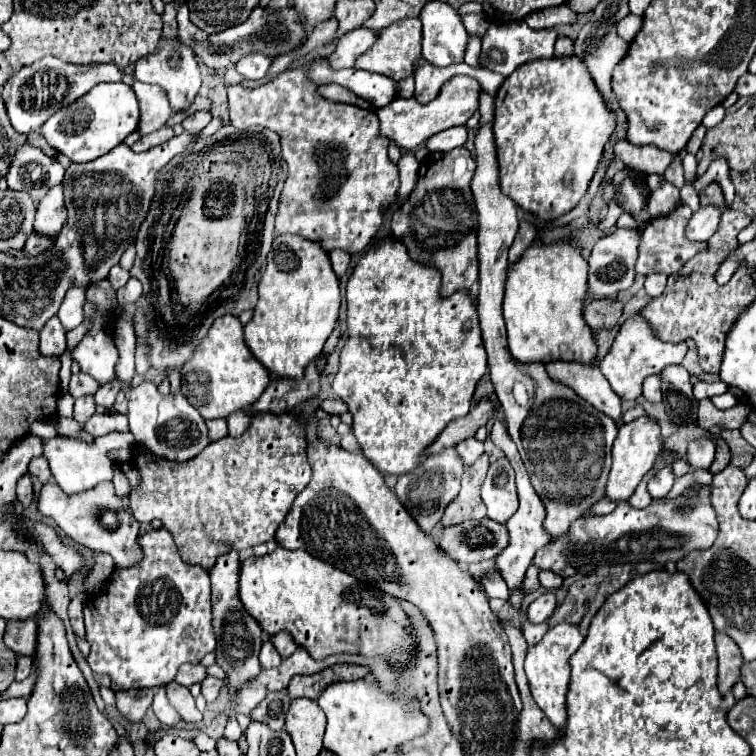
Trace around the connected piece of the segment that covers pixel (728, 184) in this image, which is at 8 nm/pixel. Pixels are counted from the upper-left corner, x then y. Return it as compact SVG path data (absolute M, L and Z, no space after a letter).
M718 158L710 164L710 168L700 176L700 178L712 178L714 182L718 182L724 190L724 196L726 196L726 204L730 206L730 202L734 200L734 184L730 180L730 168L726 164L724 158Z

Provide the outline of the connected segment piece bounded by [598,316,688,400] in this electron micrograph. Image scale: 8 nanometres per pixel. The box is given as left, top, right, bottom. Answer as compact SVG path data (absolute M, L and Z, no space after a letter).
M634 316L622 324L608 356L598 366L600 366L602 374L606 376L606 380L610 382L612 390L622 400L636 400L642 394L644 378L648 378L650 374L658 374L658 370L662 370L662 366L680 364L684 360L686 352L688 352L686 342L680 342L680 344L662 342L654 336L650 326L646 326L646 322L642 322L642 318Z

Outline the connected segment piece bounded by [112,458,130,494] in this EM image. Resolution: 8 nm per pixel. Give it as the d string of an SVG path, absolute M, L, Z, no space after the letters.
M112 458L112 462L114 462L114 478L112 478L112 482L116 486L116 492L118 494L128 494L130 492L128 490L128 478L126 478L126 474L120 468L120 462L116 458Z

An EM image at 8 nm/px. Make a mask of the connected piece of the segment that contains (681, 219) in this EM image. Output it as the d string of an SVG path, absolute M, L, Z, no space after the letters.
M680 204L674 212L662 218L654 218L646 224L642 230L642 240L638 248L638 260L636 260L636 272L638 274L652 274L652 272L662 272L662 274L678 274L682 266L686 264L686 254L688 254L688 242L684 238L684 228L688 218L692 216L692 210L684 204Z

